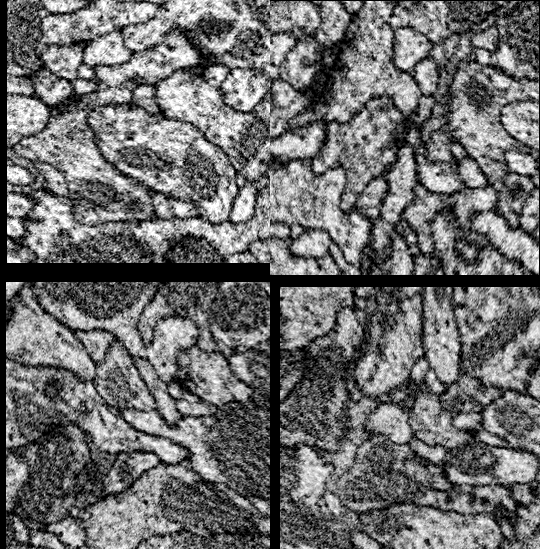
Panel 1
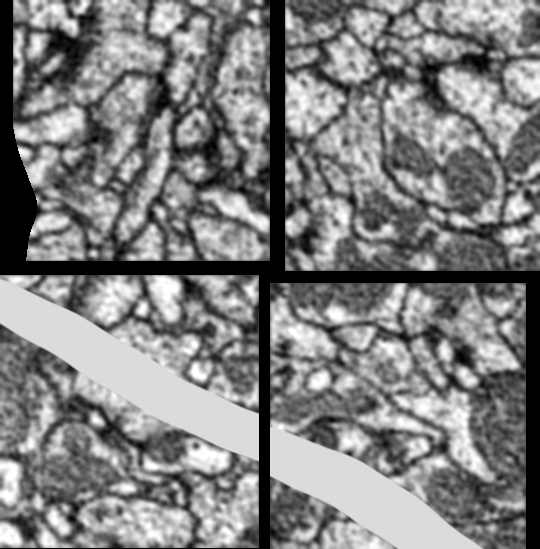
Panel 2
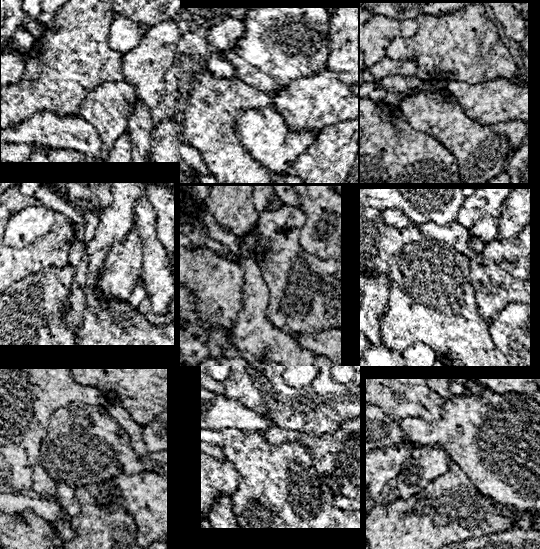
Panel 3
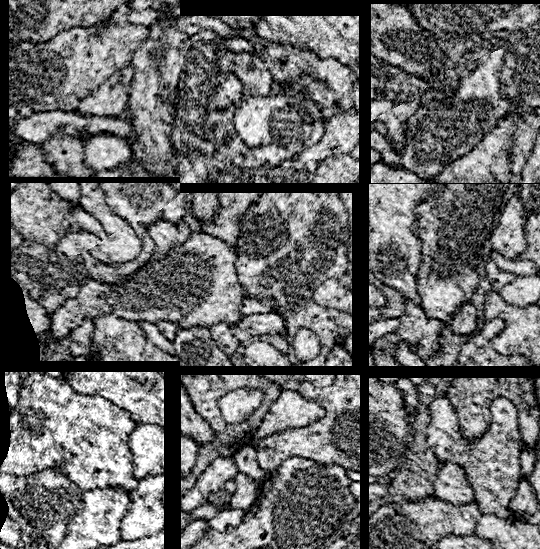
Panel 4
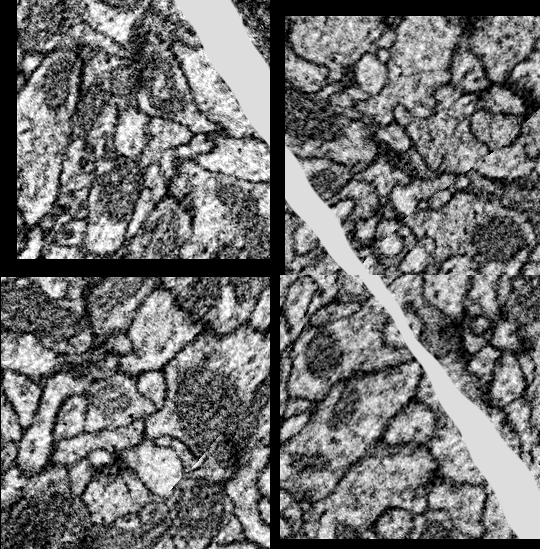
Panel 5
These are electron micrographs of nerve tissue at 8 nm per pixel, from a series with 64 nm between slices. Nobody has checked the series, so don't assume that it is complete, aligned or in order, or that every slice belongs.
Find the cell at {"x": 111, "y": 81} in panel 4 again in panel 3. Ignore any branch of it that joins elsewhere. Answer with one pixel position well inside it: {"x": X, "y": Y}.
{"x": 428, "y": 463}

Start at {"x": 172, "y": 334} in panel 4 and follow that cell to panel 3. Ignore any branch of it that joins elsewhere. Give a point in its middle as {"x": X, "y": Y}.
{"x": 393, "y": 218}

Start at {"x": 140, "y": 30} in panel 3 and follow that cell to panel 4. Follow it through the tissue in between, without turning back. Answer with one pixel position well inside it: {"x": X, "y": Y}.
{"x": 452, "y": 486}

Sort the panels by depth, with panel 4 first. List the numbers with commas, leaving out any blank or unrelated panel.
4, 5, 1, 2, 3

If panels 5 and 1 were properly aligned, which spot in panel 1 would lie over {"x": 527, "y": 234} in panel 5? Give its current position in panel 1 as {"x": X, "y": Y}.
{"x": 467, "y": 67}

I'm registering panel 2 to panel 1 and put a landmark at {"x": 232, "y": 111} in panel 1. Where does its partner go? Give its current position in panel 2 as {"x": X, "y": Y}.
{"x": 511, "y": 108}

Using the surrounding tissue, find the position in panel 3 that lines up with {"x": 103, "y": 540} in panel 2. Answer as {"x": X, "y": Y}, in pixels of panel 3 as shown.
{"x": 114, "y": 520}

